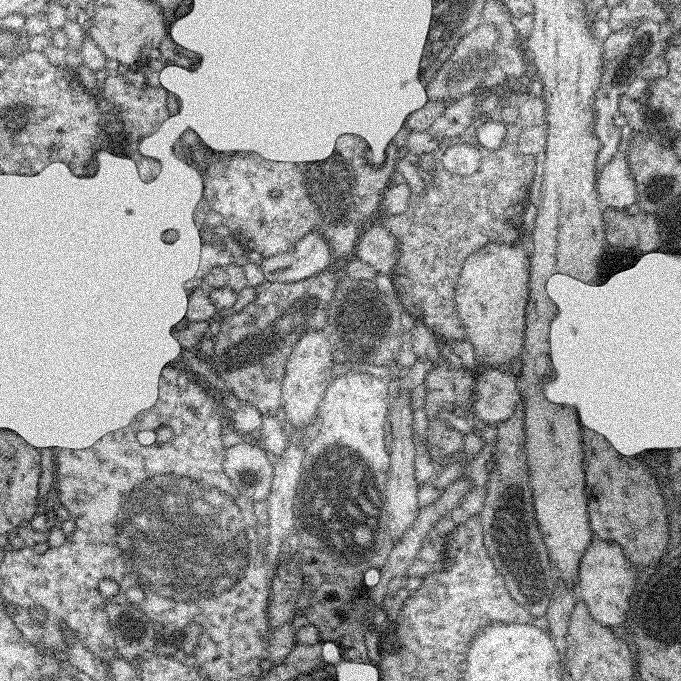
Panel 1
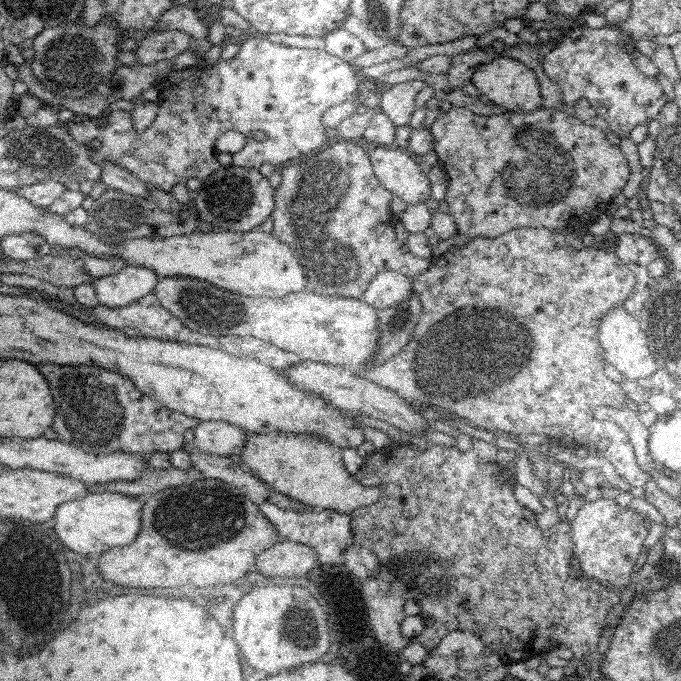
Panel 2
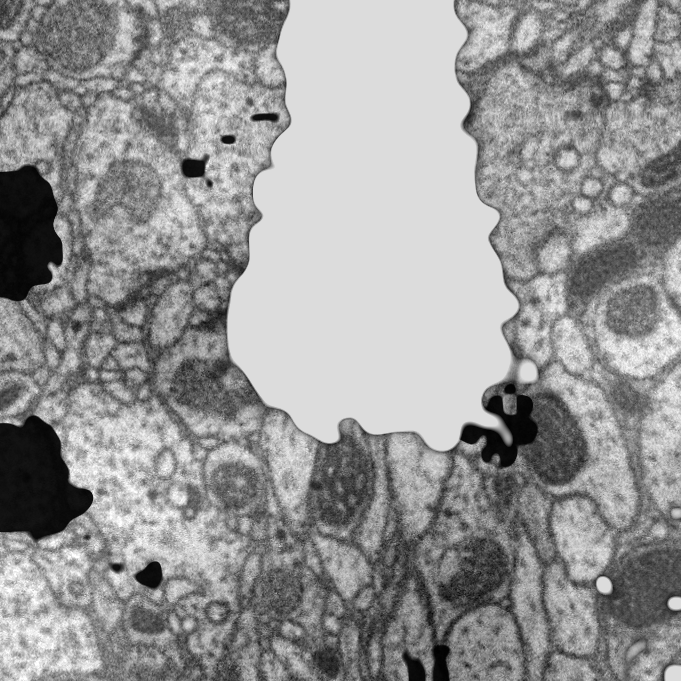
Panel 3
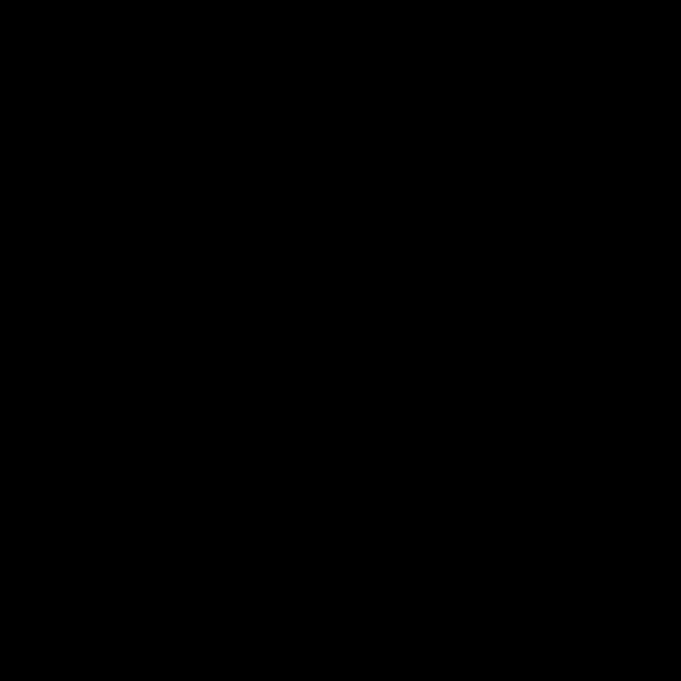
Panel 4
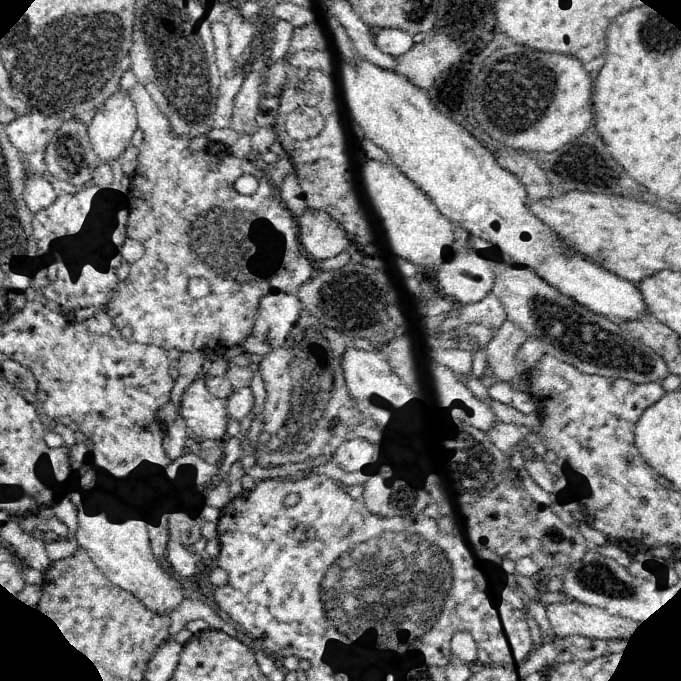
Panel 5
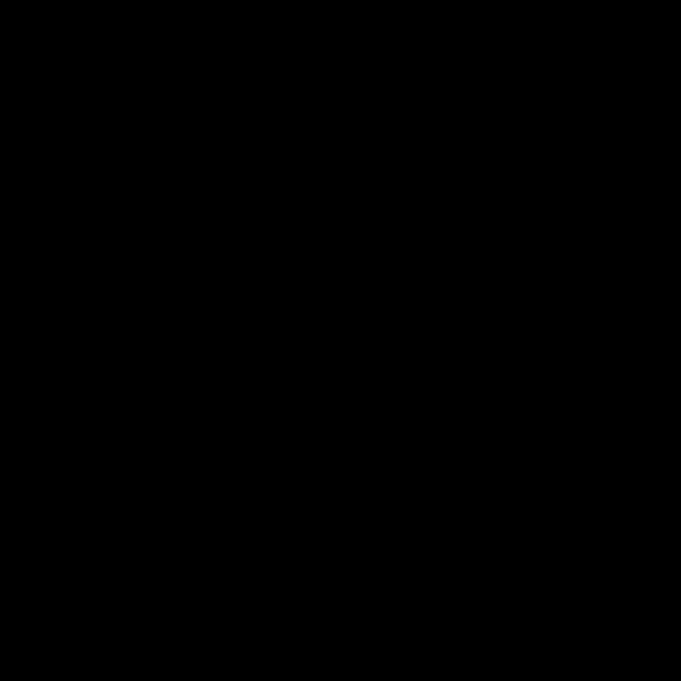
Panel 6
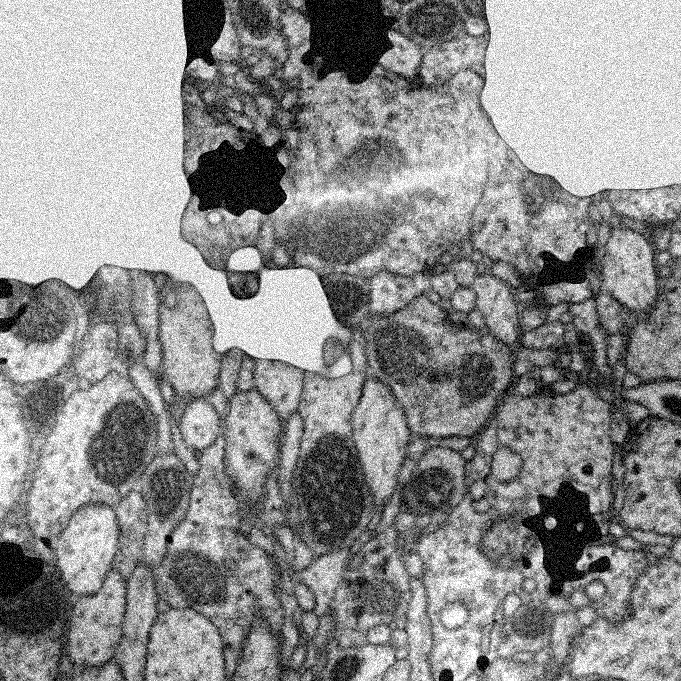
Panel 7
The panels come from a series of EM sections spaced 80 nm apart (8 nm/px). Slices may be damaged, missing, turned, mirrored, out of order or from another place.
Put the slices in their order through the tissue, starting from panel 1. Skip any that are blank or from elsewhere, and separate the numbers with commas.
1, 5, 7, 3, 2

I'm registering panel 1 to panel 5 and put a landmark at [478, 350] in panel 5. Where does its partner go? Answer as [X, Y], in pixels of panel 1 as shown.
[446, 461]

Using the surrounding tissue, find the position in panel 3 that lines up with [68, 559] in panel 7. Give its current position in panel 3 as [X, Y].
[605, 557]

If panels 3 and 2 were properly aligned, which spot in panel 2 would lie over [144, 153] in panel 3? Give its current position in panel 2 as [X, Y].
[571, 196]

